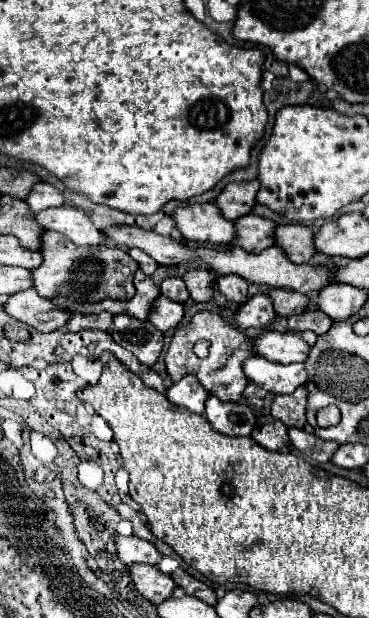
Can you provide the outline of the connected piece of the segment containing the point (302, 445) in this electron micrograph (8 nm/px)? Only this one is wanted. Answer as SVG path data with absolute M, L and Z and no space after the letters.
M288 429L288 437L290 437L290 445L298 453L302 453L304 457L312 461L320 461L320 463L326 463L328 457L338 447L334 441L320 441L320 437L310 435L304 429Z

